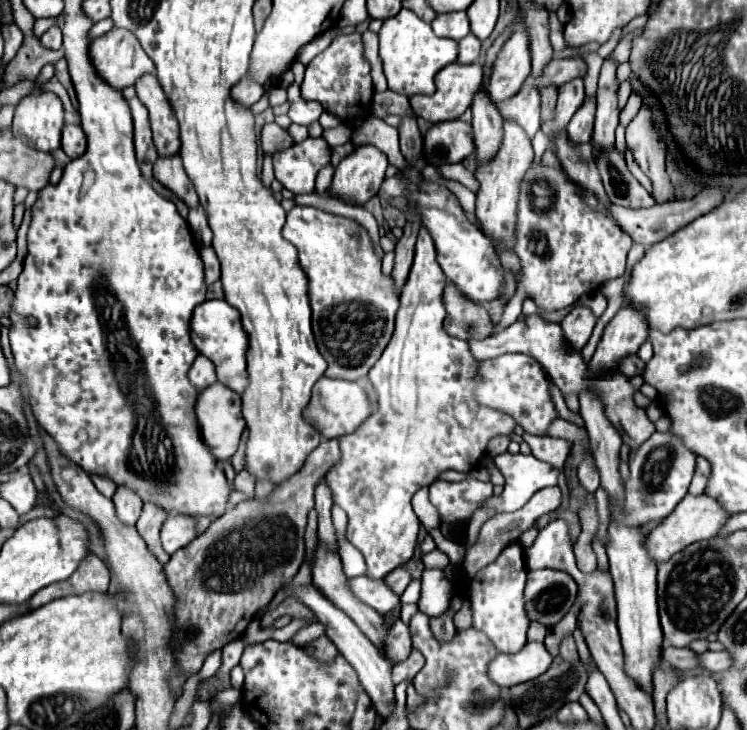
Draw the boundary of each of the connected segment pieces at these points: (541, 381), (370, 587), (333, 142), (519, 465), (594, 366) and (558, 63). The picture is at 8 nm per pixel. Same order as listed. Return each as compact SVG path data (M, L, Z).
M518 352L492 358L480 364L478 374L484 378L484 382L480 382L476 388L476 398L480 404L512 414L528 434L548 436L548 428L558 418L558 412L550 396L550 380L544 376L542 366L532 356Z
M358 576L350 580L352 592L368 606L372 606L378 614L388 614L392 608L400 604L400 596L390 590L384 580L370 580L368 576Z
M344 124L336 126L336 128L330 128L330 130L324 130L322 132L322 138L330 144L330 146L340 146L340 144L346 144L352 136L352 130Z
M504 452L494 456L494 462L500 462L500 472L506 478L506 484L504 492L500 496L492 496L484 506L494 508L496 512L514 512L522 508L540 488L558 484L560 470L532 454Z
M622 304L604 328L598 348L590 360L590 370L618 368L618 360L638 352L638 348L648 340L648 332L650 330L646 328L646 320L642 320L642 312Z
M578 56L574 58L562 58L562 60L552 60L546 70L544 70L544 76L540 78L528 78L526 82L532 84L532 86L548 86L548 84L556 84L556 86L562 86L578 76L584 76L586 74L586 62Z

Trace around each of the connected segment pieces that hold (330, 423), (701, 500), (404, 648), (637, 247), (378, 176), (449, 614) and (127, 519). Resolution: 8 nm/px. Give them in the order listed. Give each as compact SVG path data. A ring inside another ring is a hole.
M322 376L312 390L312 398L310 398L310 404L306 406L304 416L306 420L310 420L310 424L316 424L320 436L340 438L344 434L354 432L370 416L370 402L366 392L356 382L332 380Z
M686 494L682 498L682 502L674 508L674 512L662 524L658 524L650 532L650 536L646 540L646 548L648 548L650 556L656 562L664 562L672 554L680 552L682 548L686 548L692 542L696 542L696 540L708 540L708 538L716 536L720 532L722 524L726 524L726 520L728 520L726 512L722 512L722 506L714 498L710 498L706 494L702 494L702 496L690 496L690 494Z
M396 620L394 626L388 630L386 636L386 652L384 658L390 660L390 664L400 664L410 656L412 642L410 642L410 630L402 620Z
M634 244L627 256L626 270L624 275L626 284L627 284L627 280L629 279L629 275L632 268L639 260L641 260L643 256L644 256L644 248L640 244Z
M360 146L336 166L326 194L342 198L354 206L364 206L378 194L386 168L386 154L382 154L376 146Z
M448 608L442 616L430 618L430 630L432 630L434 638L438 638L440 642L446 642L446 640L450 640L456 634L456 628L454 628L452 618L454 618L452 608Z
M116 488L112 502L116 506L116 514L124 524L136 524L140 510L142 510L142 500L132 488Z

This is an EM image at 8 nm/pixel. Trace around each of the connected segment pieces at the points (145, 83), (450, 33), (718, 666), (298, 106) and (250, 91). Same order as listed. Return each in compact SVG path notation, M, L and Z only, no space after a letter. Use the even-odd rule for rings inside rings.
M144 74L136 82L136 94L138 100L148 110L148 120L154 136L154 146L160 158L176 156L180 150L180 134L178 134L178 122L174 120L174 112L170 108L170 102L158 84L156 76Z
M448 12L448 14L438 14L432 22L432 30L436 36L452 38L452 40L462 40L470 32L470 22L466 12Z
M704 652L698 656L700 666L708 672L722 672L730 666L730 654L728 652Z
M295 82L288 86L288 100L292 102L290 106L290 120L296 122L296 124L304 124L304 126L310 126L312 122L316 122L320 118L320 114L324 112L322 104L318 102L310 102L310 100L304 100L300 96L300 88Z
M244 76L232 90L234 100L242 102L244 106L256 104L262 98L262 94L264 94L264 88L256 80L250 80L250 76Z

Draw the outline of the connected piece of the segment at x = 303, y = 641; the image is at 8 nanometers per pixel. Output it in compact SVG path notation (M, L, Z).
M316 622L316 624L310 624L310 626L302 628L302 630L294 636L294 644L298 644L298 646L306 646L308 642L320 638L322 634L324 634L324 628L322 628L318 622Z

